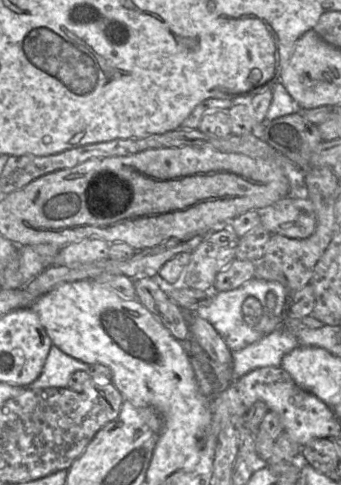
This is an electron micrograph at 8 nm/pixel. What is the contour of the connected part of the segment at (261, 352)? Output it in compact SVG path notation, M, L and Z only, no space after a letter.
M284 326L249 346L232 352L235 379L263 367L280 367L282 358L298 346L296 337Z

